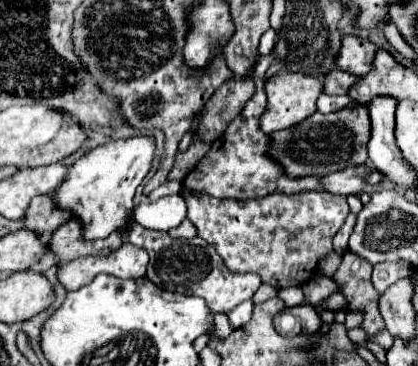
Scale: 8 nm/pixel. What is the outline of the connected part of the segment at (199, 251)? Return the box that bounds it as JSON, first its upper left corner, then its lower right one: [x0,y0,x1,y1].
[129,223,261,313]

